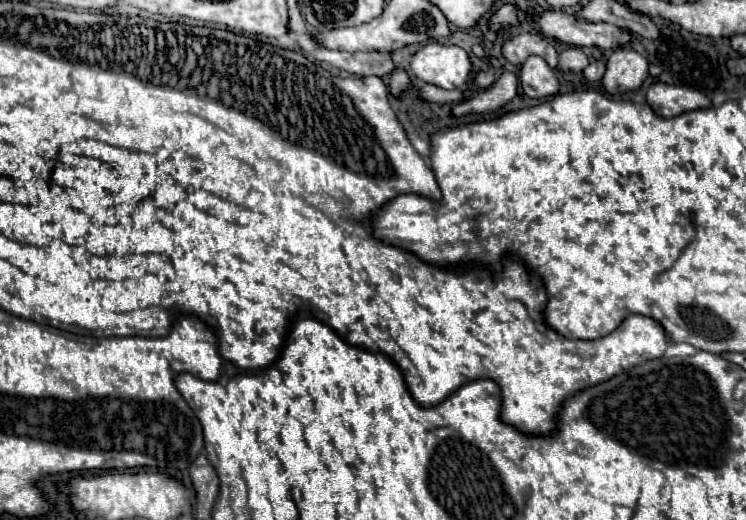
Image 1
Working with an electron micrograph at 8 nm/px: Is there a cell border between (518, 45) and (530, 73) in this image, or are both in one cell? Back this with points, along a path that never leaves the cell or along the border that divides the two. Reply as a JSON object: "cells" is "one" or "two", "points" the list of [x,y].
{"cells":"two","points":[[521,65],[529,56],[537,55],[541,56],[552,69],[557,70]]}

